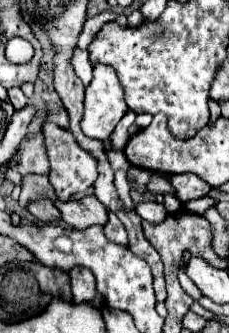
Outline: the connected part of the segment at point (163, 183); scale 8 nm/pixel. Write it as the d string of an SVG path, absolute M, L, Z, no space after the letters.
M153 177L147 185L147 190L154 194L169 193L177 197L176 191L171 183L162 177Z

